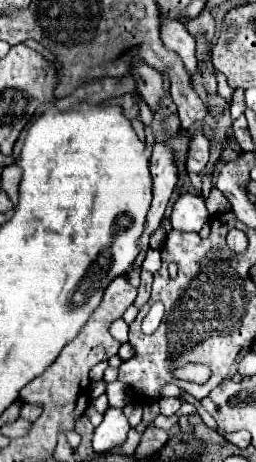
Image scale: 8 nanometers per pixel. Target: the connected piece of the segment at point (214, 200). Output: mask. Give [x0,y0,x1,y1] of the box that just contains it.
[206,186,232,216]

